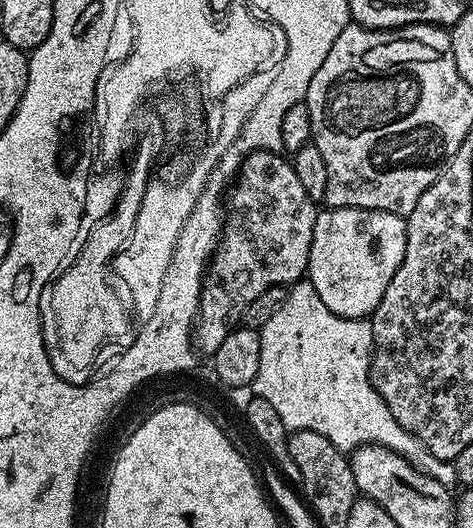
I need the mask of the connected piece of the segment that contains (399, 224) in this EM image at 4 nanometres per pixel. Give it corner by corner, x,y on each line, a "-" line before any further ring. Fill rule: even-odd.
333,207
323,209
315,216
313,245
309,249
306,278
317,289
317,297
329,305
333,313
346,319
365,319
377,309
393,273
403,264
407,244
407,221
402,215
370,211
360,207

